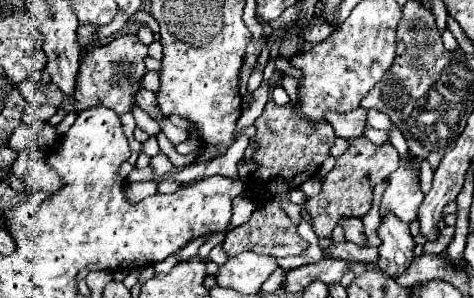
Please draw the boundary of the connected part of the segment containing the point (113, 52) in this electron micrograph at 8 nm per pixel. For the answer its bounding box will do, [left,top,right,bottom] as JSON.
[75,35,147,115]

